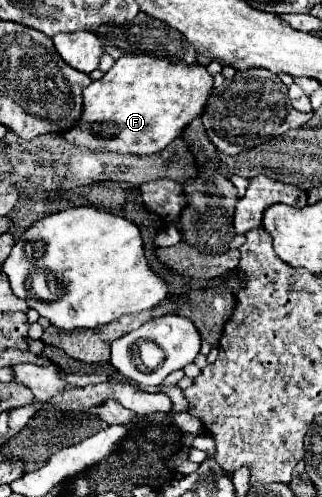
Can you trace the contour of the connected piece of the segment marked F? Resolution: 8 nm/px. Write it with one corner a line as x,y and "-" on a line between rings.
148,54
122,56
116,60
112,70
104,78
94,80
84,88
84,112
78,126
70,134
62,134
68,142
86,146
92,150
110,150
118,154
156,154
172,144
182,130
204,112
204,104
212,92
212,74
200,64
172,64
168,60
158,60

